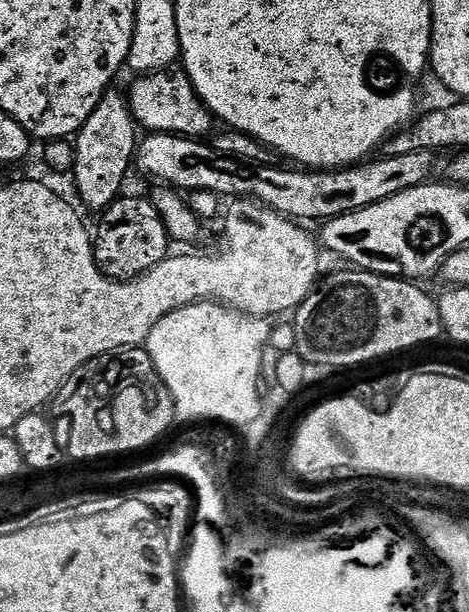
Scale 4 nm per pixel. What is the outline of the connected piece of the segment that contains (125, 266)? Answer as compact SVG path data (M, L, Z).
M120 196L119 200L102 214L103 222L99 225L99 234L96 232L93 237L95 262L98 263L99 270L114 281L131 281L157 267L157 263L167 260L167 248L172 248L173 245L161 215L150 200L146 196L127 196Z

